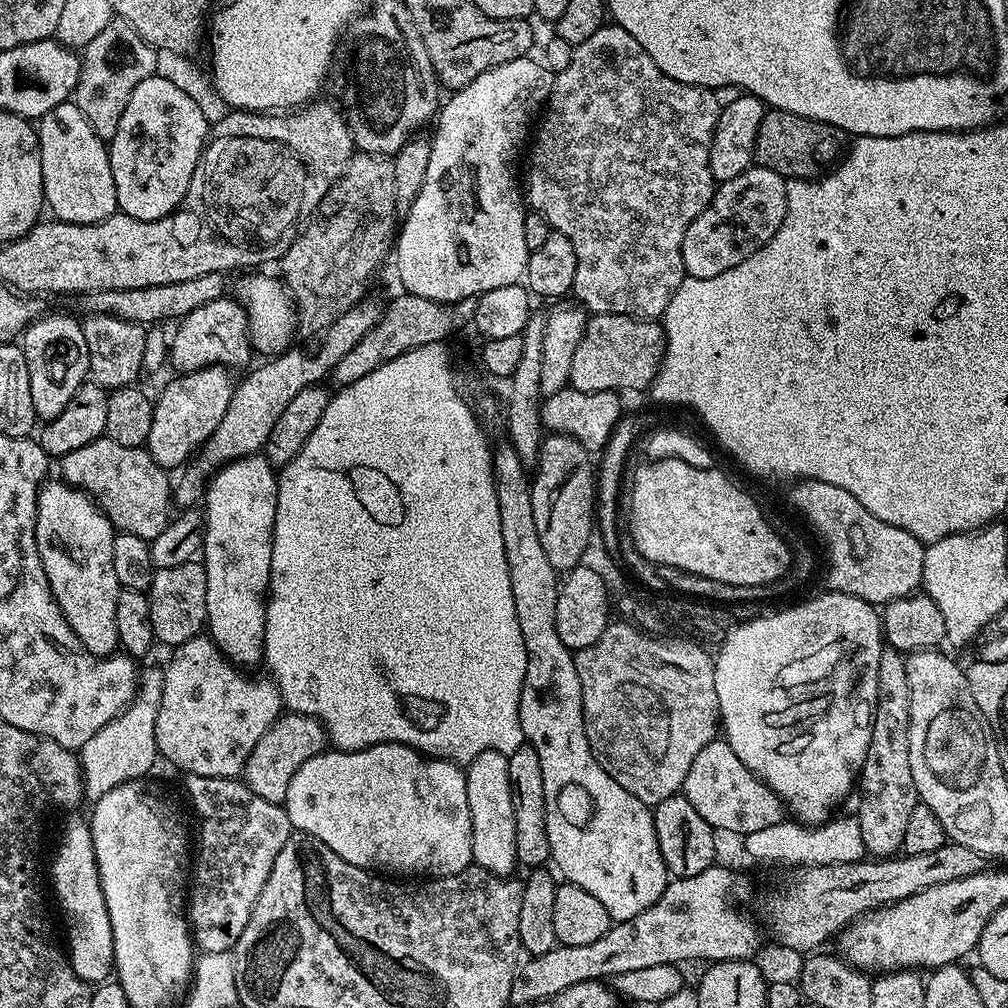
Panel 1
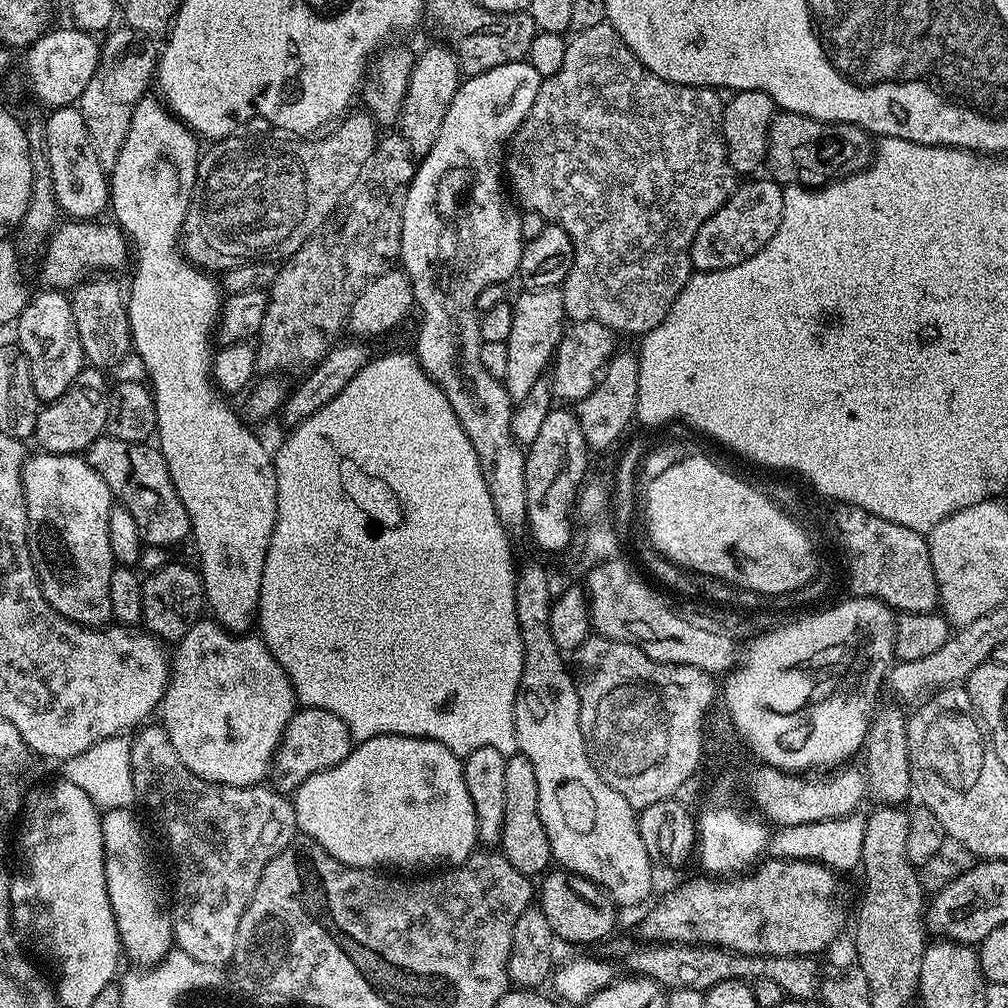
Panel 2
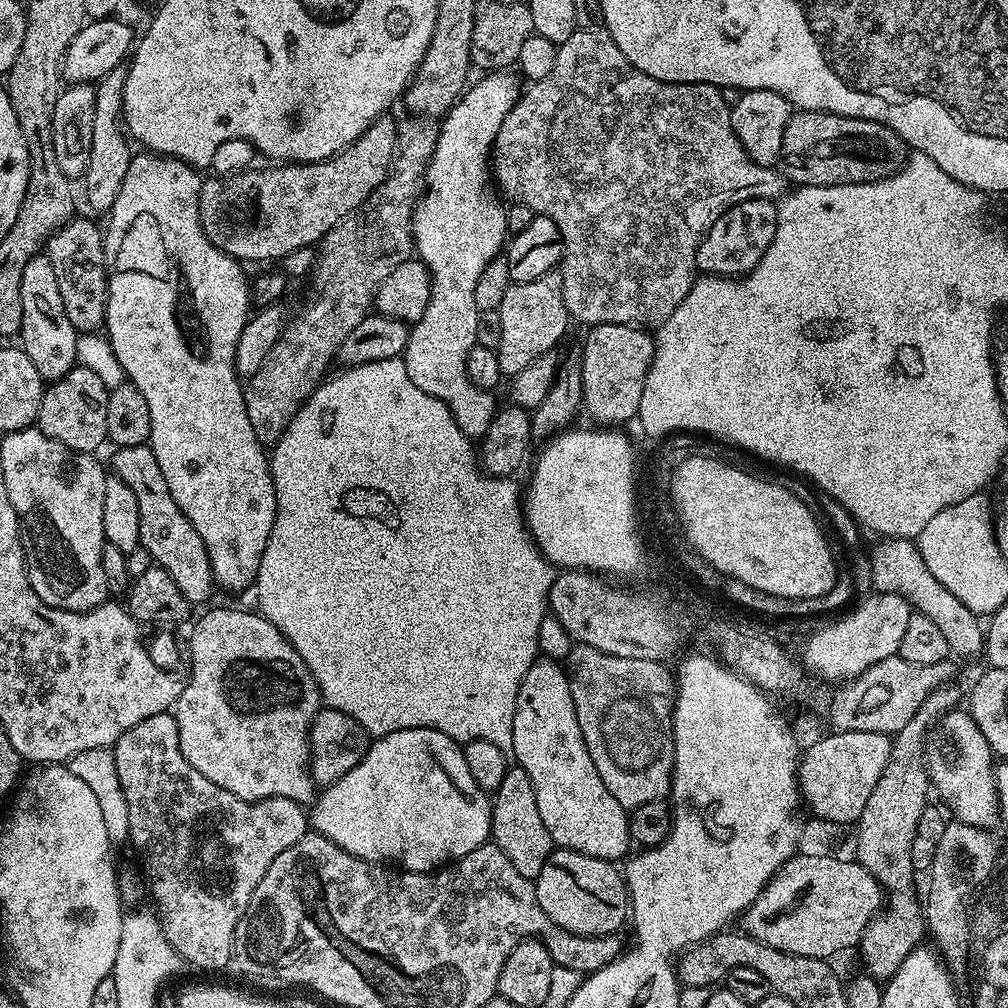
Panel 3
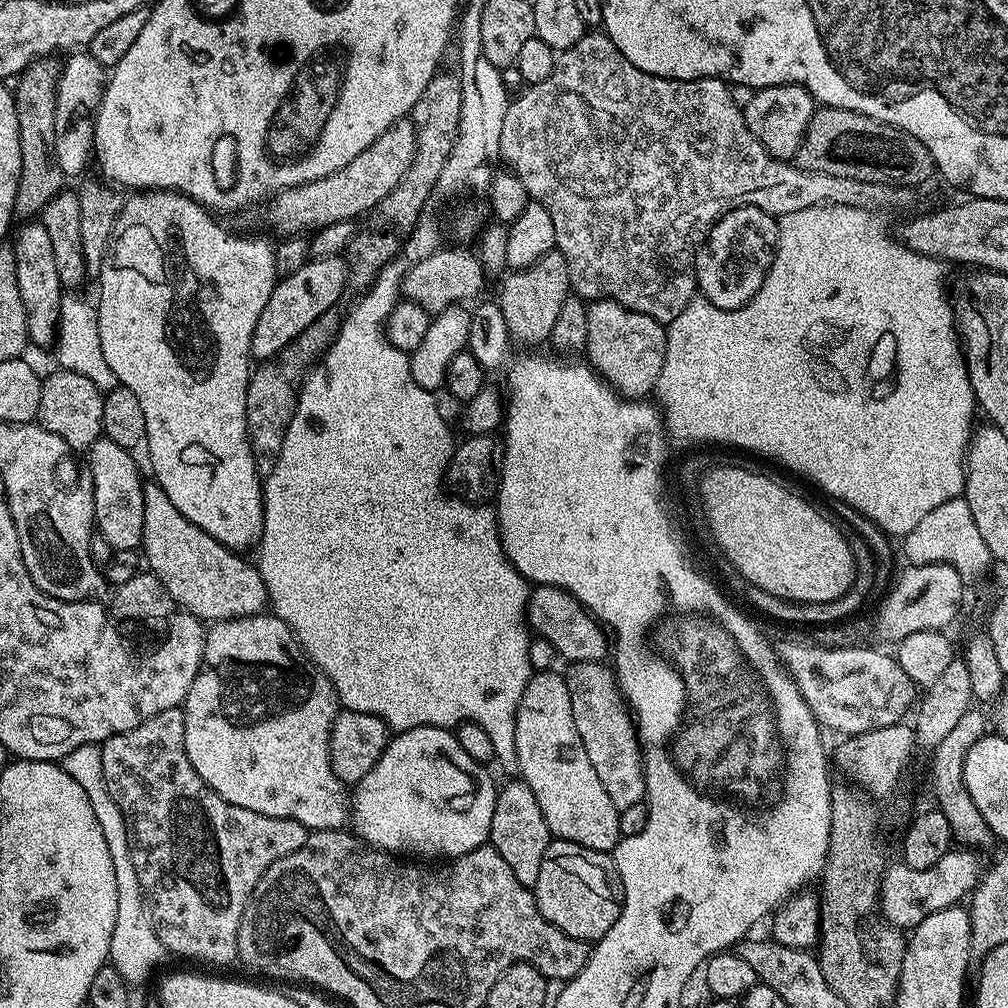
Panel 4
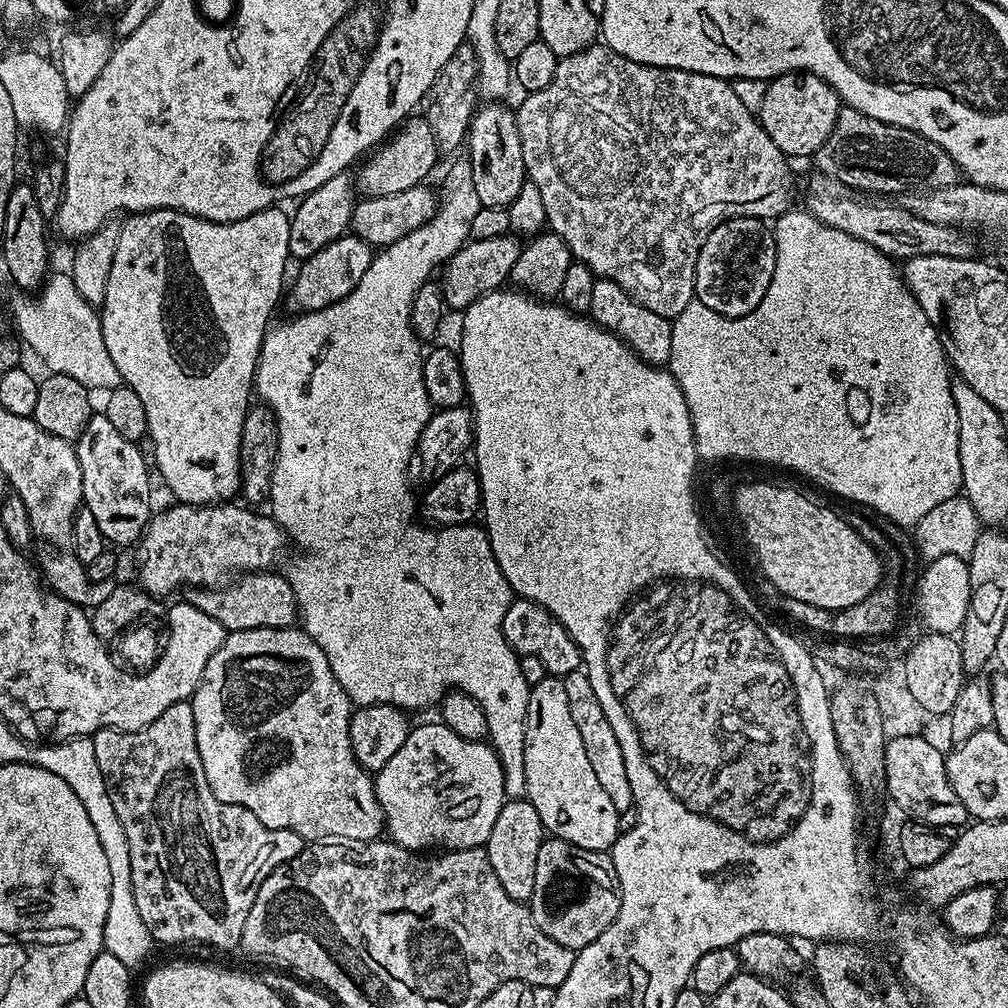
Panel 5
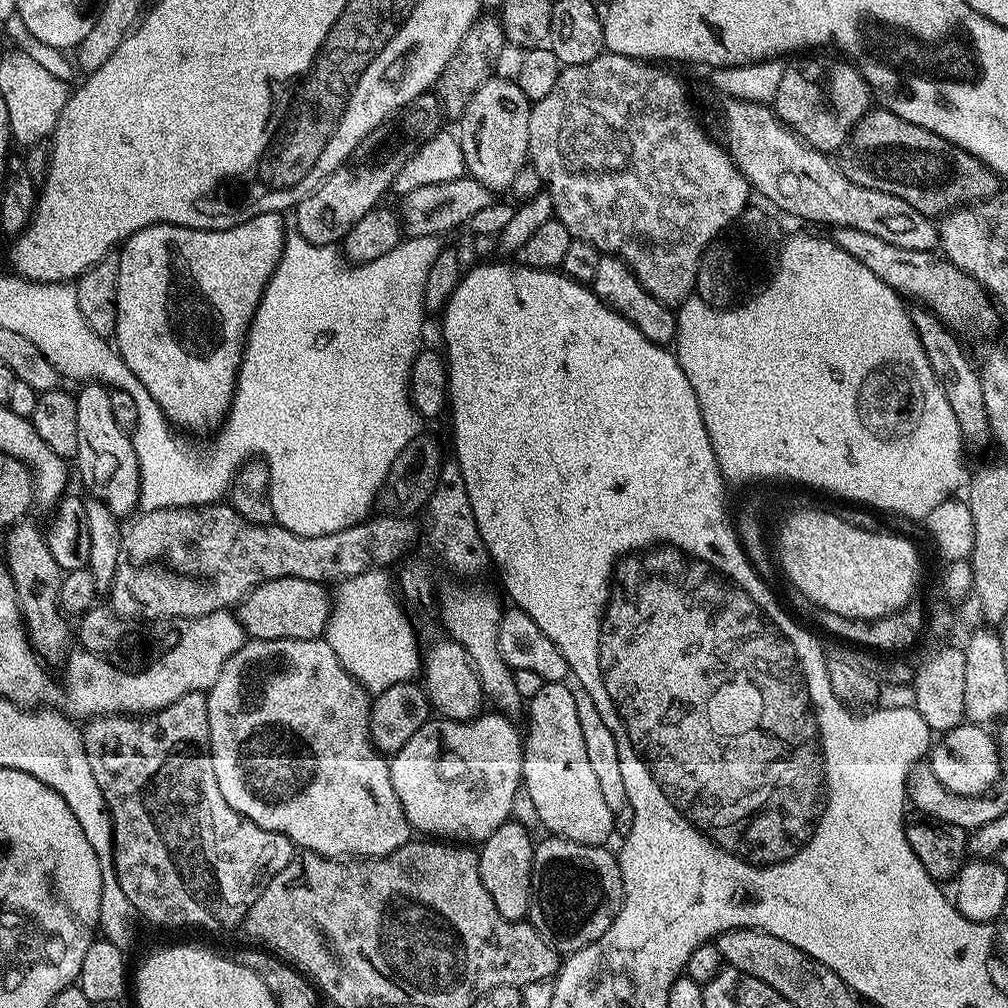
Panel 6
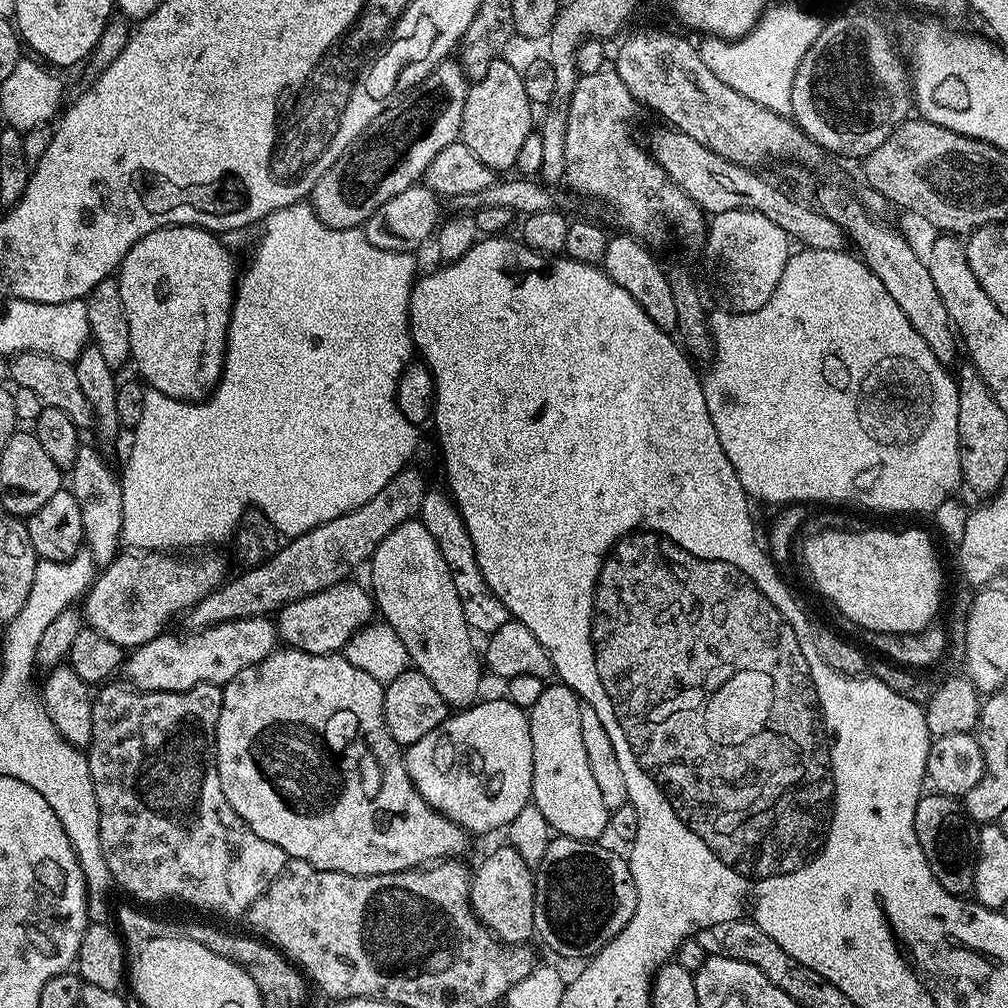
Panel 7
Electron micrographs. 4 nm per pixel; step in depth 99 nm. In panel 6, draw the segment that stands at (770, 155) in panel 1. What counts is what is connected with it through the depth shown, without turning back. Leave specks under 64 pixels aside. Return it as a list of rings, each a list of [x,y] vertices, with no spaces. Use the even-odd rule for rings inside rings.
[[[880,106],[876,109],[869,111],[867,116],[863,116],[858,121],[855,128],[852,129],[850,138],[845,142],[844,147],[838,153],[838,163],[842,174],[846,178],[850,178],[850,182],[858,182],[858,186],[866,186],[870,190],[882,190],[886,194],[894,194],[898,198],[902,198],[906,202],[910,202],[910,206],[914,206],[914,210],[918,210],[922,214],[931,216],[933,218],[943,217],[945,214],[952,211],[953,208],[963,208],[966,204],[976,204],[980,200],[989,200],[997,192],[1001,191],[1002,180],[997,176],[994,170],[990,170],[990,166],[986,166],[978,158],[974,158],[974,154],[964,152],[961,148],[956,147],[946,138],[942,138],[938,134],[934,134],[930,130],[926,130],[922,126],[914,126],[914,122],[906,122],[906,118],[898,118],[898,114],[888,111],[887,108]]]

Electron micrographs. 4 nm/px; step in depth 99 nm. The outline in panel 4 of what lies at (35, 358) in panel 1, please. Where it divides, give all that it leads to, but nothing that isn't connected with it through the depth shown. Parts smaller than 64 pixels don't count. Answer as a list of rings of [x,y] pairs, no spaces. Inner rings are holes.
[[[24,222],[15,229],[10,247],[14,254],[14,266],[18,270],[18,290],[22,294],[22,306],[26,306],[28,338],[40,348],[55,345],[60,331],[60,301],[62,285],[58,278],[58,266],[54,262],[54,246],[46,226],[39,222]]]

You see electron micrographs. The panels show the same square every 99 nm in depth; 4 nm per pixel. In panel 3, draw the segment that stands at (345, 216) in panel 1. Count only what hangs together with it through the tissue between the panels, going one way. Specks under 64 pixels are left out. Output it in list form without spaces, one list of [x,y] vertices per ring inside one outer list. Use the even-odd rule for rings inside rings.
[[[407,118],[408,120],[400,120],[396,129],[396,139],[398,147],[395,157],[392,161],[392,167],[388,170],[388,177],[380,183],[380,187],[360,205],[357,211],[351,212],[347,218],[335,224],[328,233],[324,235],[324,239],[318,245],[318,255],[316,257],[315,269],[311,273],[310,281],[312,280],[312,288],[316,293],[312,296],[312,301],[297,314],[296,317],[289,319],[284,325],[284,333],[278,338],[278,342],[274,342],[274,350],[270,350],[270,354],[266,358],[266,362],[262,362],[262,370],[258,370],[258,374],[247,377],[246,387],[244,388],[244,401],[246,402],[246,414],[250,418],[250,426],[254,426],[254,434],[259,438],[261,444],[265,446],[275,446],[280,440],[280,435],[286,430],[286,426],[290,426],[290,422],[300,412],[300,408],[306,401],[312,397],[312,392],[315,388],[320,387],[325,379],[328,367],[331,366],[332,360],[337,359],[342,342],[346,342],[346,337],[349,336],[350,330],[354,330],[354,326],[358,326],[358,322],[362,322],[362,318],[366,318],[373,311],[376,303],[376,295],[378,294],[378,286],[382,286],[382,282],[386,282],[386,277],[392,273],[397,266],[402,262],[413,259],[414,256],[414,241],[412,239],[412,213],[416,210],[416,201],[422,192],[422,185],[425,183],[428,175],[428,167],[432,161],[432,155],[436,149],[436,137],[438,128],[431,119],[428,118]]]

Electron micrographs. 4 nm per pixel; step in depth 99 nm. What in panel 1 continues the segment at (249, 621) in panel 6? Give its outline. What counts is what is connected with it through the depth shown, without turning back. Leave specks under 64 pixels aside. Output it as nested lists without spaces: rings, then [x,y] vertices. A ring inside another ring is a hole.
[[[103,435],[59,457],[58,464],[64,483],[88,493],[117,533],[134,534],[151,542],[166,530],[174,515],[173,481],[168,481],[169,473],[154,462],[147,447],[122,446]]]

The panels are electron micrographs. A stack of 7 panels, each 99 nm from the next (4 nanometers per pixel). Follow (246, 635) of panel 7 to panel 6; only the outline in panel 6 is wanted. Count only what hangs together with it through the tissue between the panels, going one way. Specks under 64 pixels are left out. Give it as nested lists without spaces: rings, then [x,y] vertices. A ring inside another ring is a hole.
[[[225,610],[192,616],[192,624],[184,624],[184,632],[172,640],[168,656],[148,672],[148,676],[116,676],[112,668],[104,668],[103,655],[83,650],[69,651],[66,659],[68,677],[64,680],[63,711],[69,717],[142,716],[157,712],[178,698],[195,692],[207,693],[222,674],[222,666],[246,643],[246,633],[235,611]]]

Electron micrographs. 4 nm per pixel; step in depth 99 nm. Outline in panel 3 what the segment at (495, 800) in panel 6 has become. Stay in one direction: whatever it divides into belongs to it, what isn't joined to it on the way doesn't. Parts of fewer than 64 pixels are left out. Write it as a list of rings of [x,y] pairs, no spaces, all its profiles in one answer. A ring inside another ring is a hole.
[[[411,728],[410,730],[398,730],[385,736],[375,737],[369,743],[362,762],[358,762],[358,766],[354,766],[354,770],[342,774],[342,778],[338,778],[338,782],[327,785],[317,795],[310,808],[310,824],[315,831],[321,832],[326,838],[330,838],[330,842],[342,846],[342,850],[346,850],[363,860],[370,860],[373,864],[399,866],[406,872],[435,872],[460,860],[466,854],[470,854],[470,850],[478,850],[478,846],[489,843],[492,835],[492,806],[489,793],[480,788],[478,782],[470,775],[461,745],[433,728]]]

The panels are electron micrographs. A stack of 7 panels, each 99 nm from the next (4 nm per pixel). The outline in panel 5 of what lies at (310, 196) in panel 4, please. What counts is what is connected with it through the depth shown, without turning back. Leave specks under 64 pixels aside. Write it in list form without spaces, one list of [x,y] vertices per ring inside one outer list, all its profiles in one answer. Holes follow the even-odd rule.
[[[409,118],[359,165],[360,173],[355,173],[354,176],[355,191],[361,197],[372,197],[399,194],[411,187],[423,185],[436,164],[436,156],[438,157],[438,149],[434,130],[428,125],[427,119]]]

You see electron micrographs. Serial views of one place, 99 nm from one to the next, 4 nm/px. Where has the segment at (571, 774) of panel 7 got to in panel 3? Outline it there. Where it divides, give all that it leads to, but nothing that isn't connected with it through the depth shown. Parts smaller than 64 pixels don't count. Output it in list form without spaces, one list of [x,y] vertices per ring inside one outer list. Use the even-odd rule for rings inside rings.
[[[537,658],[522,678],[514,710],[512,756],[515,763],[526,770],[526,774],[530,774],[534,798],[538,798],[538,814],[542,814],[542,822],[546,822],[546,830],[550,830],[550,838],[556,848],[569,848],[590,858],[613,862],[620,862],[620,859],[623,861],[629,855],[629,813],[618,802],[618,798],[614,798],[614,794],[606,790],[606,782],[598,778],[594,758],[590,758],[586,742],[582,738],[582,726],[578,726],[578,714],[574,706],[574,694],[570,694],[568,673],[557,661]]]

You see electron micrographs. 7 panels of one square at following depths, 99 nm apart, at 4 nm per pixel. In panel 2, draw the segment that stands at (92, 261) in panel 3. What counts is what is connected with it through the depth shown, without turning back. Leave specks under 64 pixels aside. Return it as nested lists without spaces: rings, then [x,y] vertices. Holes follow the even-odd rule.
[[[89,278],[71,289],[72,313],[74,326],[78,326],[78,338],[82,342],[84,359],[93,368],[112,370],[122,358],[126,358],[133,351],[132,331],[128,321],[128,306],[125,293],[120,293],[120,284],[116,278]]]

